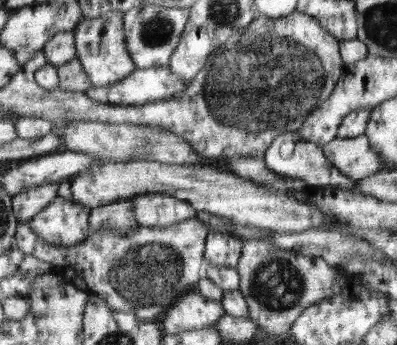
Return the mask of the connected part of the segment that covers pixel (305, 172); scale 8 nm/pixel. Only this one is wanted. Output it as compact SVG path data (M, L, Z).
M297 131L282 134L279 139L272 142L272 147L263 155L266 167L274 172L295 179L305 180L312 187L332 185L338 189L356 190L356 180L346 177L336 168L327 155L323 153L320 145L304 140Z

